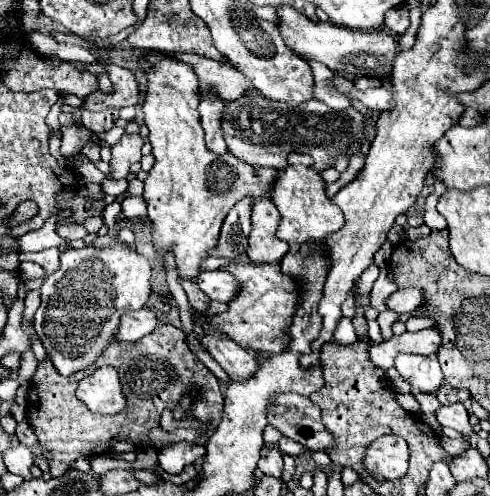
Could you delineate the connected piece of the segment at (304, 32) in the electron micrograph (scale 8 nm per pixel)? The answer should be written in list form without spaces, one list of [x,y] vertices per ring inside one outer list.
[[[278,7],[280,17],[280,33],[288,47],[298,53],[302,59],[320,61],[328,65],[332,71],[348,71],[354,75],[376,75],[380,77],[390,75],[394,55],[400,51],[400,35],[392,35],[388,31],[352,31],[348,27],[336,27],[334,23],[320,23],[310,21],[308,17],[300,15],[292,7]]]

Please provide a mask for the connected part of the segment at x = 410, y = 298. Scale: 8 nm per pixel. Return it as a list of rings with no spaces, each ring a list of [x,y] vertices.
[[[398,289],[386,299],[386,307],[398,315],[412,313],[424,299],[424,291],[420,289]]]

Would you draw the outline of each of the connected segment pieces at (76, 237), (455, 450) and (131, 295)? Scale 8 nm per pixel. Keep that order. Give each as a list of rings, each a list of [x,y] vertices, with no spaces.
[[[68,223],[68,225],[56,225],[56,233],[70,241],[80,241],[86,237],[86,229],[80,223]]]
[[[440,437],[440,445],[452,455],[452,457],[456,457],[456,455],[460,455],[462,451],[466,451],[468,447],[470,447],[470,443],[468,443],[468,439],[464,439],[464,437],[458,437],[458,439],[448,439],[448,437]]]
[[[114,241],[110,247],[86,245],[64,251],[60,269],[46,277],[40,287],[42,303],[34,315],[34,329],[62,375],[72,375],[94,363],[108,345],[108,335],[116,331],[120,315],[142,309],[148,301],[152,265],[126,243]]]

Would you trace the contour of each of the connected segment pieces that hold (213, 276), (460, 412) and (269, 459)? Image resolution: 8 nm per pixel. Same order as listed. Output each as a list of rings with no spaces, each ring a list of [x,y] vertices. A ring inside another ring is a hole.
[[[204,271],[198,277],[198,285],[212,301],[222,301],[222,303],[234,301],[240,293],[238,279],[228,271]]]
[[[452,403],[452,407],[440,407],[436,417],[438,417],[442,427],[450,427],[450,429],[462,433],[464,437],[470,437],[474,433],[474,429],[468,421],[470,419],[468,411],[464,409],[462,403]]]
[[[264,445],[260,451],[260,461],[258,461],[258,469],[264,475],[272,475],[272,477],[282,477],[282,453],[272,447],[272,445]]]

